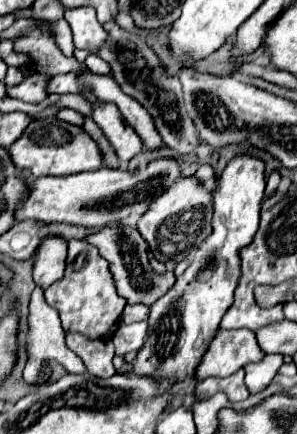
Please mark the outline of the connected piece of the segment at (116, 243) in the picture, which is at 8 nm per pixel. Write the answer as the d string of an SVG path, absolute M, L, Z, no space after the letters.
M122 222L116 224L106 224L104 228L100 228L98 232L92 232L84 238L88 244L96 246L100 250L100 256L108 260L110 270L116 278L116 286L120 290L120 296L124 296L128 300L128 304L136 304L136 302L144 302L144 304L154 304L164 290L170 290L174 284L174 276L166 274L166 276L158 276L152 278L152 266L150 266L150 256L148 256L148 242L142 238L142 234L138 232L136 226L124 226Z

